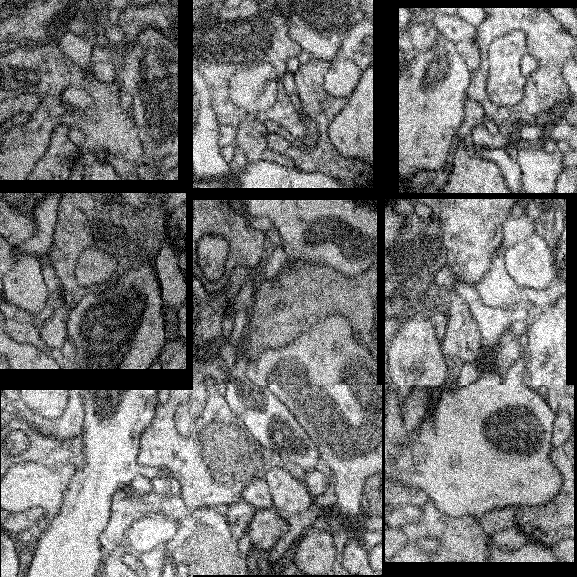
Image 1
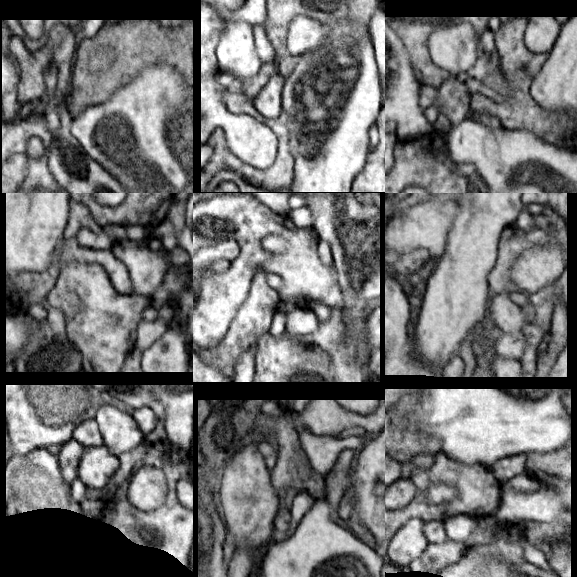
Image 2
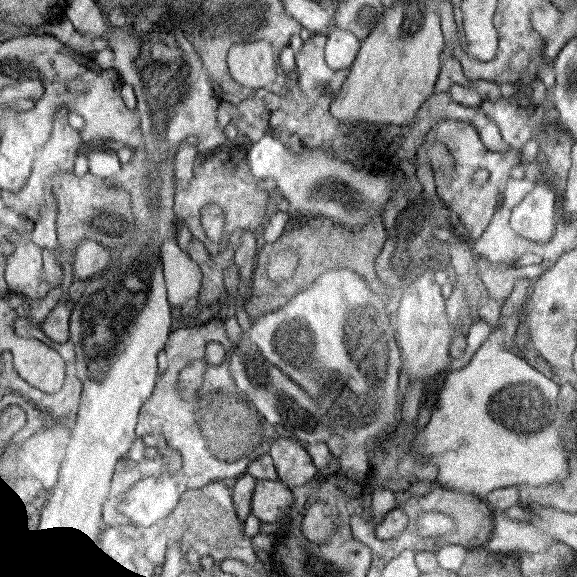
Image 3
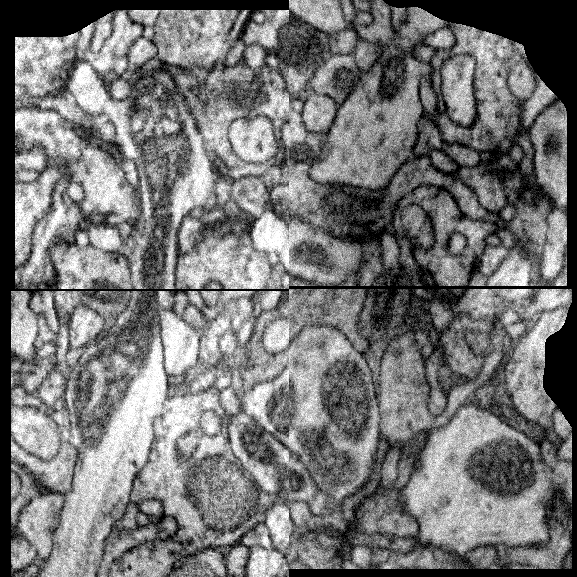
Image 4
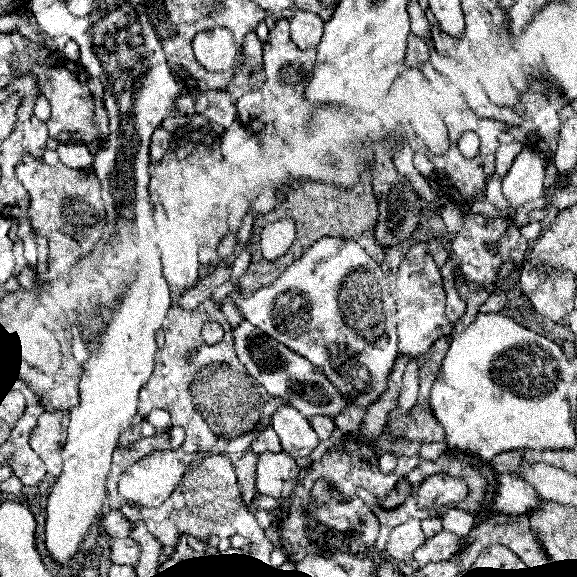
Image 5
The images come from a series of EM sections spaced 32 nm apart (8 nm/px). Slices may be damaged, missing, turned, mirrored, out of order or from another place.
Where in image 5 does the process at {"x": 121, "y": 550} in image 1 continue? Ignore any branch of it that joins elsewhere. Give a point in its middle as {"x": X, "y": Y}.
{"x": 117, "y": 526}

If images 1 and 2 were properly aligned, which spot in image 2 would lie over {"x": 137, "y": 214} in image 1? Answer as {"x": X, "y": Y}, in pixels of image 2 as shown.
{"x": 334, "y": 362}

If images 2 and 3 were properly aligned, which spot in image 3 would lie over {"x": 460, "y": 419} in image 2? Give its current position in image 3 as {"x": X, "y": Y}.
{"x": 455, "y": 450}

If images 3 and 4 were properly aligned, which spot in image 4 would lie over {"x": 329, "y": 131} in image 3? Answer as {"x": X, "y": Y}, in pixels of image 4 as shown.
{"x": 306, "y": 195}

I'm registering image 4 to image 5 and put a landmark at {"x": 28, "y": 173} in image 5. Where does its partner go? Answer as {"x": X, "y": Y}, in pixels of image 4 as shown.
{"x": 59, "y": 252}

